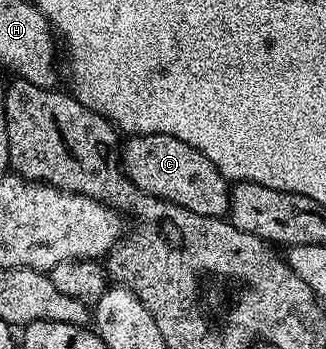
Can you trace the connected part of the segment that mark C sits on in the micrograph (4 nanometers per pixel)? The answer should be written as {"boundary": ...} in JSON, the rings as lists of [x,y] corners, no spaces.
{"boundary":[[[130,136],[121,147],[121,166],[131,184],[146,195],[189,209],[189,213],[216,217],[228,214],[231,199],[229,181],[219,172],[217,165],[205,157],[205,153],[185,145],[185,141],[177,141],[177,137]]]}

